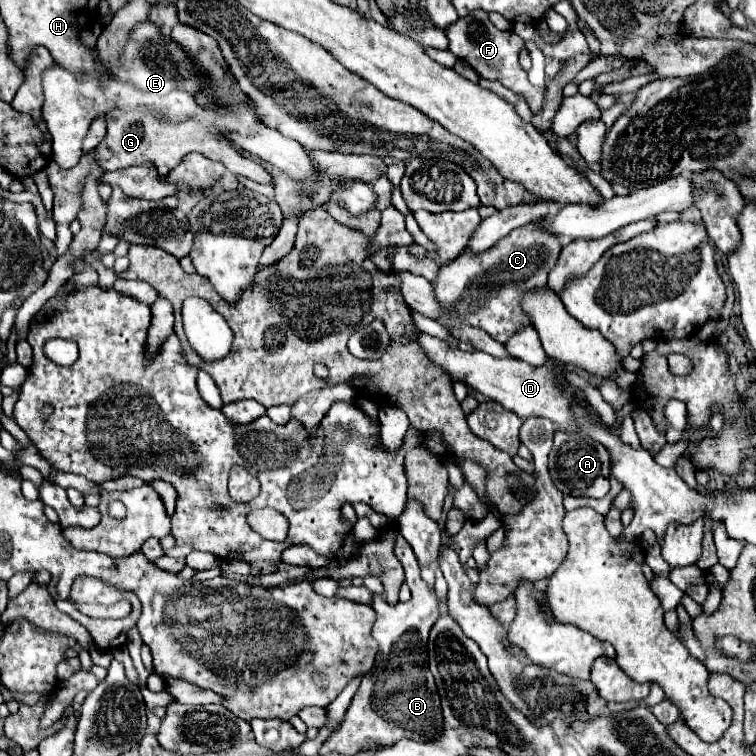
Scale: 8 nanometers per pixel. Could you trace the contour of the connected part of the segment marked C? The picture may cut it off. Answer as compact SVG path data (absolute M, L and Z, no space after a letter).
M531 222L513 230L485 252L475 254L469 250L443 264L437 282L433 284L437 300L445 310L443 326L467 322L505 344L519 328L531 326L531 318L523 310L521 298L525 292L545 288L547 274L555 266L561 250L559 236L547 232L537 222Z

